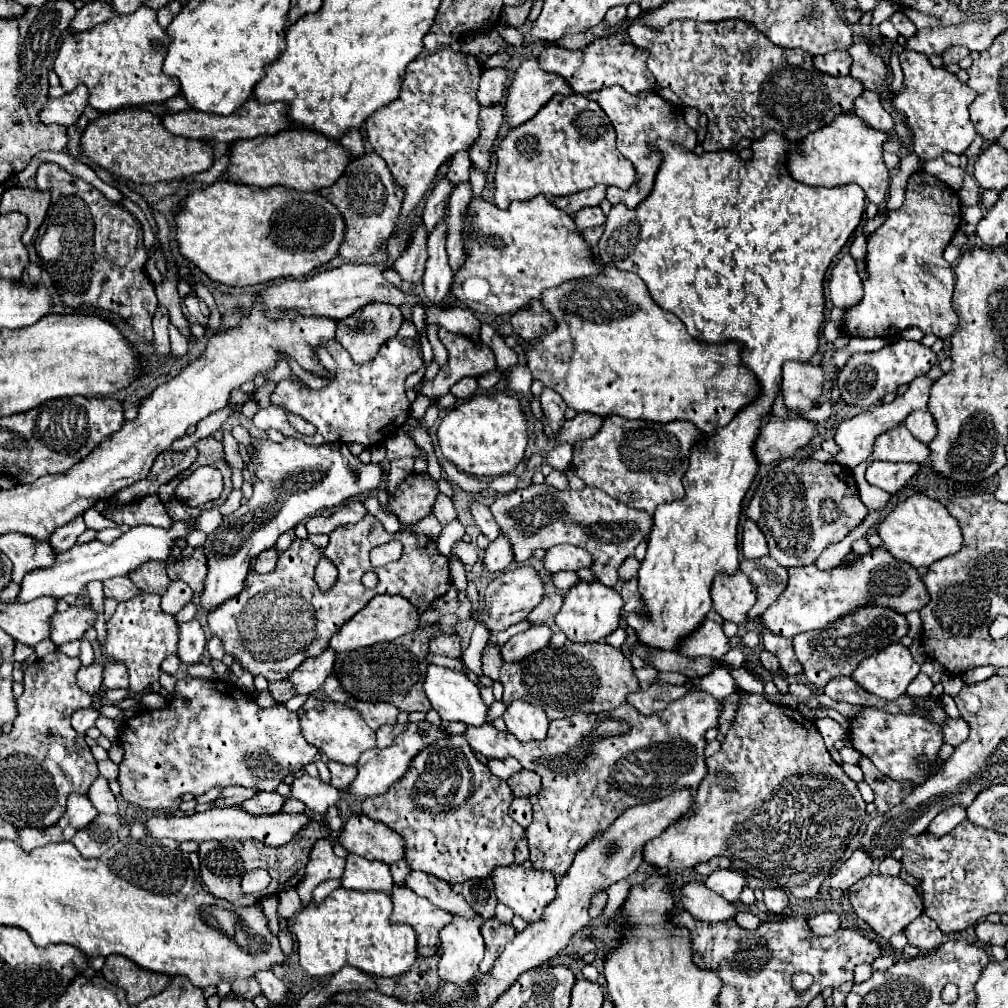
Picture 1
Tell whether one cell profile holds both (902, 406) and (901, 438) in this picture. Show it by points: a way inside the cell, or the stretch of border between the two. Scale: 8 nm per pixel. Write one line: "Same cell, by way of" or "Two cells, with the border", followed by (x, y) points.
Two cells, with the border (869, 459), (876, 438), (889, 429), (895, 428), (898, 424), (904, 423)

